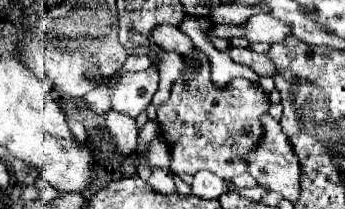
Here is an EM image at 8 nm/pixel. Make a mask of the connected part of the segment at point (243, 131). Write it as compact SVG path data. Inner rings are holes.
M194 47L182 57L182 75L192 75L190 81L182 77L174 81L172 95L168 103L160 103L158 125L164 143L172 153L172 173L176 173L184 183L192 185L194 175L200 169L208 169L226 181L245 172L241 160L244 149L252 149L260 141L260 113L268 113L270 101L262 87L252 85L246 79L234 79L224 89L216 87L210 73L210 61Z

